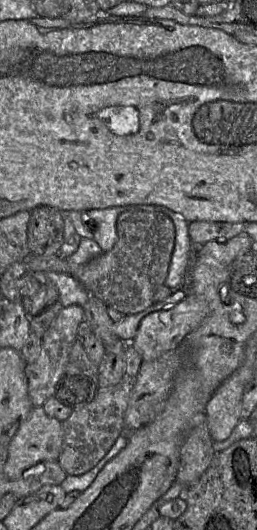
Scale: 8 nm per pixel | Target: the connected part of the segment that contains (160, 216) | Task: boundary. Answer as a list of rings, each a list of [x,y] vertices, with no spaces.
[[[134,210],[118,216],[116,230],[118,240],[115,246],[85,264],[72,264],[59,255],[29,256],[25,261],[27,272],[42,274],[51,271],[68,274],[107,307],[124,315],[139,313],[154,303],[153,296],[157,287],[166,280],[175,245],[175,226],[165,213]]]

